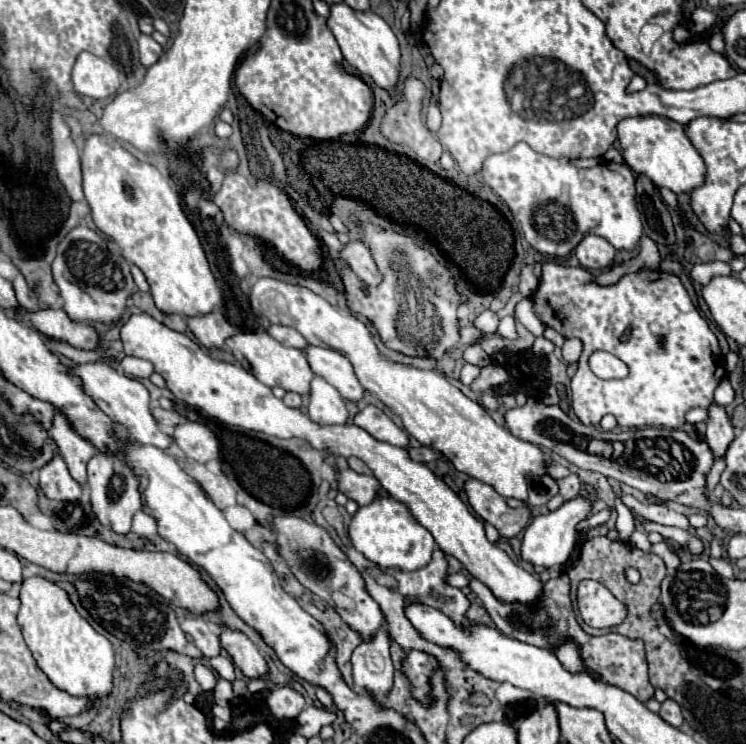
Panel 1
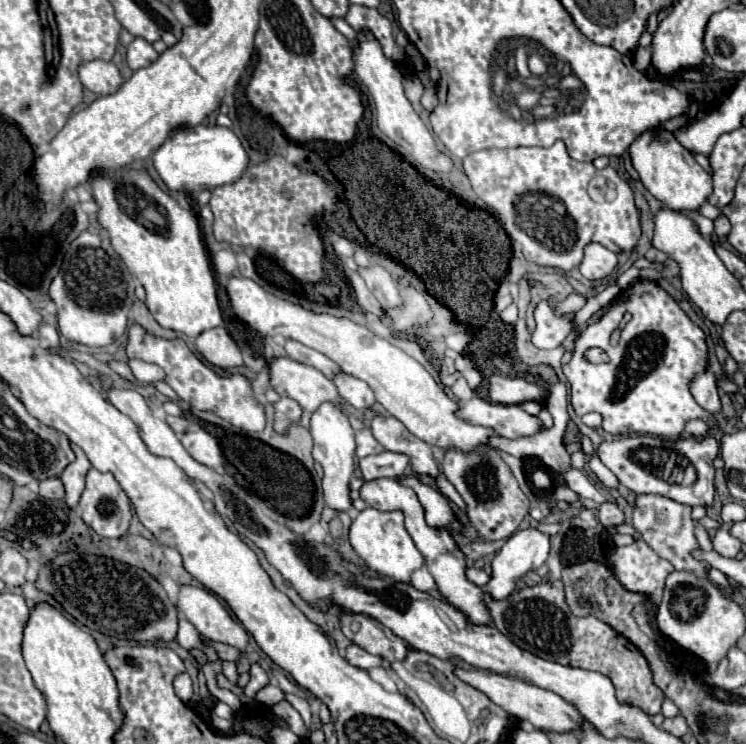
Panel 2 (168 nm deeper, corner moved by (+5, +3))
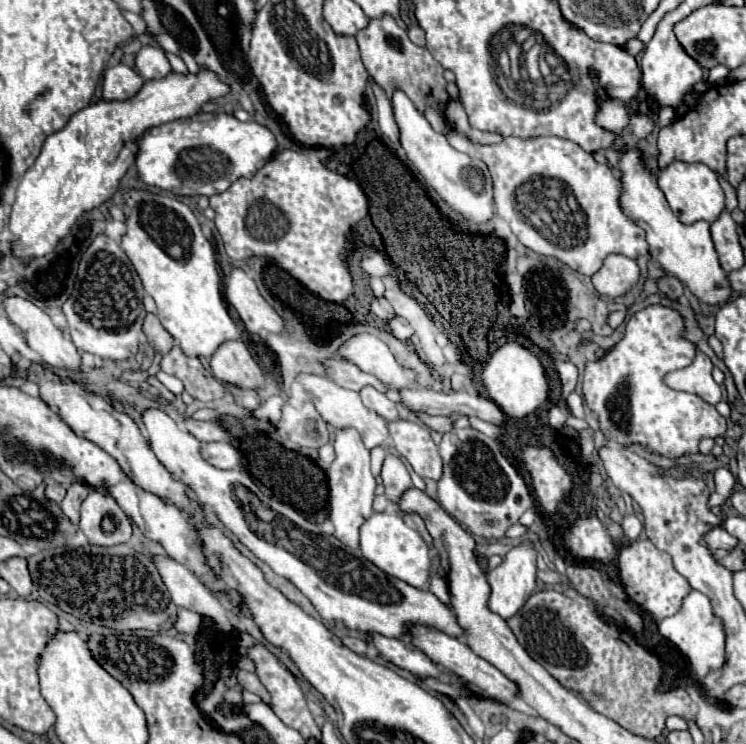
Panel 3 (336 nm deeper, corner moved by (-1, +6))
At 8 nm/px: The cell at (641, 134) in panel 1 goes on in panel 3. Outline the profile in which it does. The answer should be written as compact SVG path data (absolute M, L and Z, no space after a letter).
M673 161L673 165L659 171L659 187L665 193L677 219L685 225L691 225L695 221L713 223L725 209L725 193L719 185L717 175L707 165L701 163L685 165L681 161Z

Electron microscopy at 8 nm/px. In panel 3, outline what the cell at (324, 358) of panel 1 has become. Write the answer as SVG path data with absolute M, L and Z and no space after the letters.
M365 387L365 389L361 389L359 395L361 395L365 407L373 409L373 411L375 411L379 417L383 417L387 423L401 419L397 405L395 405L393 401L389 401L385 393L379 393L379 391L373 389L373 387Z

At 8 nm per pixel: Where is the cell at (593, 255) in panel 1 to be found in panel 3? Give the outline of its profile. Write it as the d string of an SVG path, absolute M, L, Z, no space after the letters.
M609 255L601 271L593 275L593 287L601 295L617 299L623 297L633 285L637 285L639 275L641 271L633 259L621 255Z

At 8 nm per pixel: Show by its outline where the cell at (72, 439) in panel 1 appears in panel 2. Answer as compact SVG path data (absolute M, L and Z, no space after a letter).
M71 444L71 450L75 452L75 460L63 470L61 474L61 480L65 484L65 500L69 504L69 508L75 508L79 504L79 498L83 494L83 488L85 488L85 474L87 470L91 468L85 452L77 446L77 444Z

